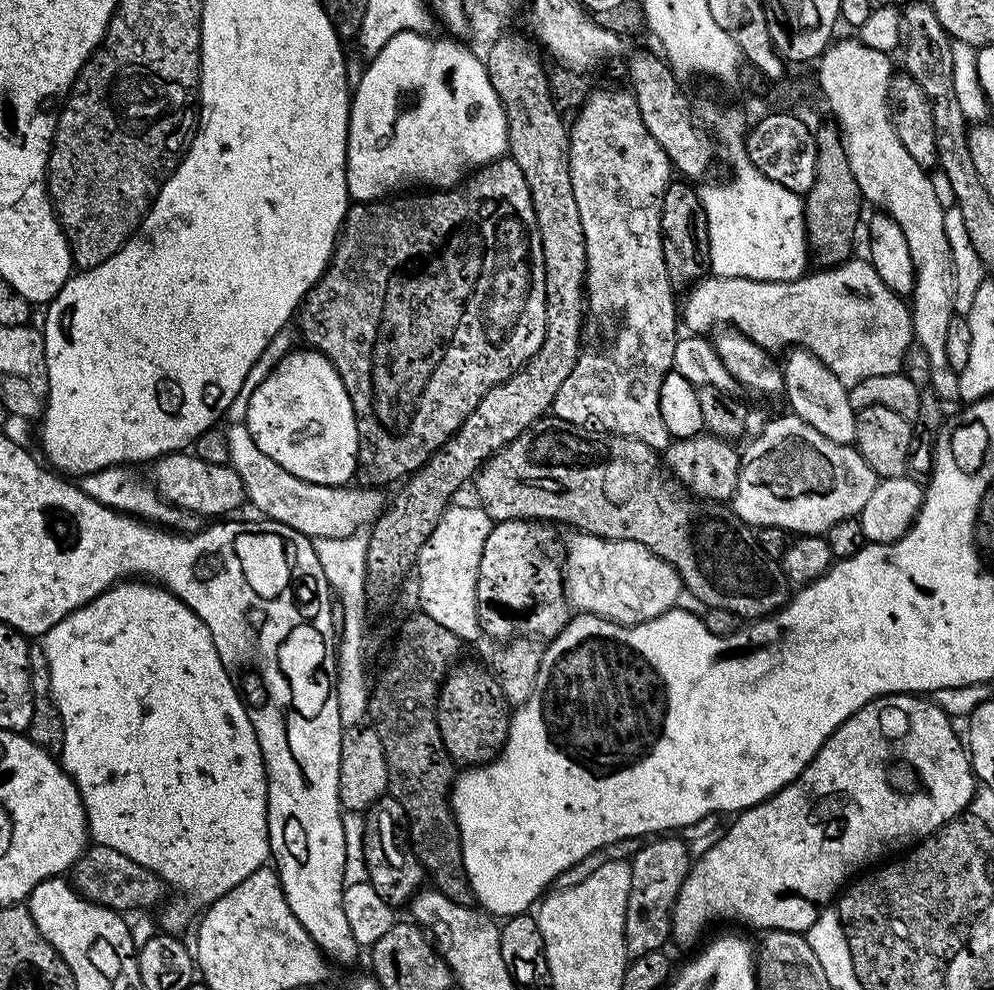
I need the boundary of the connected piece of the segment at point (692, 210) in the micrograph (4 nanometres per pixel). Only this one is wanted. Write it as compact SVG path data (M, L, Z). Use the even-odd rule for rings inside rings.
M669 183L668 189L664 192L660 211L660 237L669 278L677 285L684 283L687 285L689 282L701 279L711 269L710 234L706 222L706 210L700 201L699 191L688 185L691 183L676 183Z

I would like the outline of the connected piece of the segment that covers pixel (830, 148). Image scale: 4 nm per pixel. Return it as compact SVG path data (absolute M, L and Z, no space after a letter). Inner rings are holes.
M835 122L815 125L818 162L814 170L814 186L803 197L804 229L808 231L808 247L821 260L821 265L843 264L853 255L852 243L856 240L856 227L861 227L860 204L862 197L854 173L850 171L850 158L846 158L844 139Z

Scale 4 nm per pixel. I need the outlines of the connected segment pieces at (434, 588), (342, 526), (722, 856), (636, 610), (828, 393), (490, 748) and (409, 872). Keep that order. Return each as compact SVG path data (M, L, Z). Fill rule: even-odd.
M453 503L440 515L438 526L430 534L430 538L420 547L420 555L414 565L414 572L420 575L419 611L430 614L434 622L446 626L450 634L454 634L461 642L481 639L480 623L476 617L476 583L478 582L478 562L482 562L482 546L486 546L486 538L493 525L492 519L484 513L483 508Z
M247 423L228 424L226 431L228 433L228 464L240 476L240 481L244 483L244 494L247 503L249 505L252 503L260 511L257 513L261 517L290 526L309 538L315 536L346 538L361 526L364 526L364 523L367 525L369 521L379 516L385 507L386 500L380 497L381 493L376 490L369 490L364 486L356 487L357 489L352 488L353 486L325 486L298 479L294 474L290 474L290 470L278 466L278 462L274 462L266 454L262 454L262 450L258 450Z
M920 694L877 696L865 708L858 710L846 722L842 722L842 726L838 726L838 730L834 730L834 734L830 734L830 738L826 738L826 742L818 750L818 754L805 766L798 779L790 781L787 786L775 792L773 796L767 796L761 804L744 809L733 819L736 821L697 860L695 857L691 861L688 877L682 882L682 890L678 894L676 905L672 911L671 939L673 941L677 940L680 944L697 943L696 945L699 945L701 943L701 941L699 942L700 935L711 924L716 924L719 920L737 920L740 924L749 924L752 928L760 928L759 930L806 934L810 930L810 926L814 926L818 914L833 903L837 893L857 873L883 861L885 858L891 857L893 854L900 854L911 849L919 844L921 840L939 830L946 822L950 822L967 809L964 807L971 802L972 795L975 794L976 788L978 789L978 781L976 775L972 773L972 761L968 758L965 741L961 737L960 740L956 737L952 724L953 721L938 705Z
M576 532L569 538L568 561L563 561L562 579L567 603L577 613L601 616L604 620L613 620L615 624L629 626L653 620L675 608L682 589L678 573L646 546L629 540L607 540L601 536L589 536L586 532Z
M794 348L782 362L784 374L784 396L788 398L791 413L802 418L836 443L851 445L856 438L856 413L850 404L847 385L829 370L824 363L808 349Z
M476 664L455 665L445 676L436 697L436 721L448 757L460 766L479 766L496 759L508 737L510 705L504 699L500 681L491 671Z
M385 794L381 800L372 804L363 819L367 883L378 890L379 896L392 909L399 909L399 904L407 905L421 889L420 879L424 876L424 868L420 865L421 857L410 839L410 817L400 800L396 800L391 794Z

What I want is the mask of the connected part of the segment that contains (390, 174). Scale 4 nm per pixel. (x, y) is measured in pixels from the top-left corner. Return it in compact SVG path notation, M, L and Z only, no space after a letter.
M402 32L391 38L382 47L376 57L369 59L364 65L362 82L350 96L348 110L348 157L346 158L346 186L348 195L356 202L380 202L391 197L395 188L408 188L411 184L425 184L428 190L447 190L456 187L473 170L479 170L486 164L499 160L508 152L508 116L504 112L502 102L490 82L488 65L480 60L468 48L455 44L452 40L432 40L431 35L420 35L416 32Z

